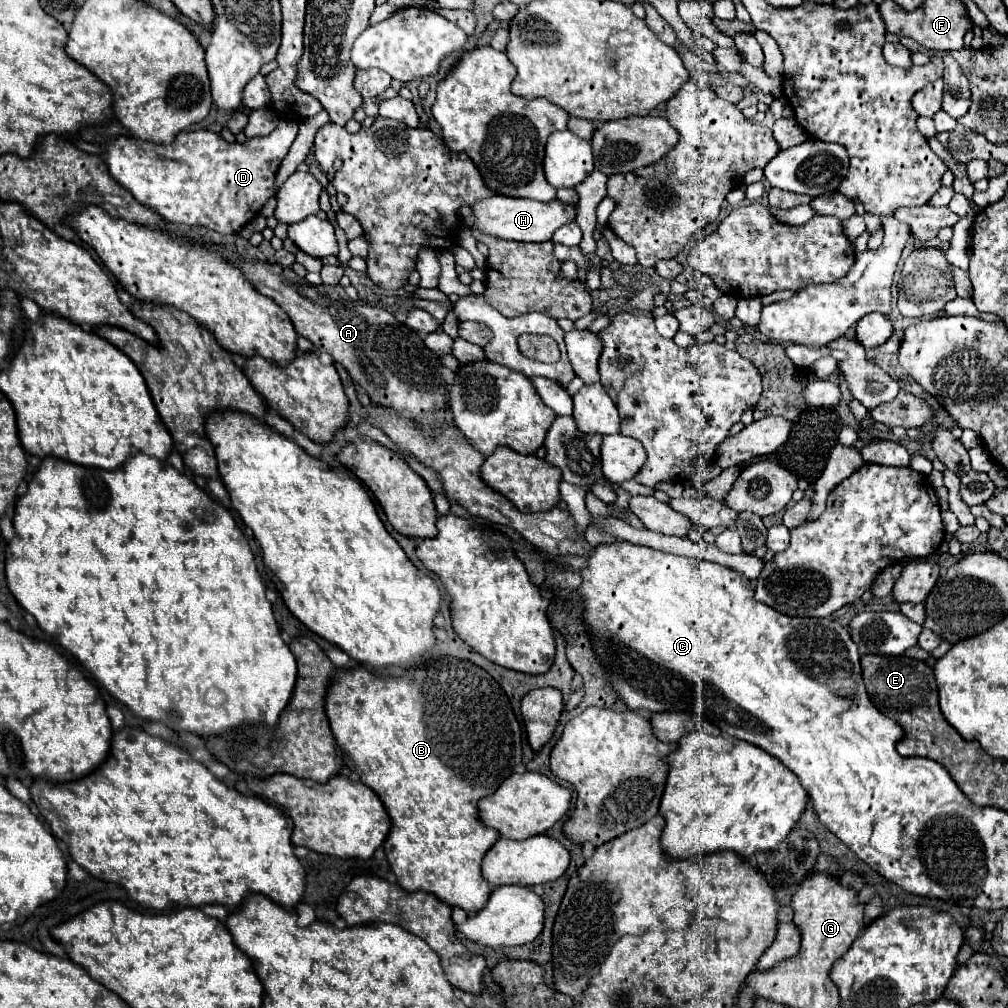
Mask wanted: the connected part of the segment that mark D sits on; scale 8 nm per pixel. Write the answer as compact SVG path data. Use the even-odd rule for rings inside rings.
M279 120L277 128L269 136L251 138L245 144L227 144L221 136L217 136L211 130L191 130L179 132L177 138L167 146L119 136L109 142L99 142L97 148L101 150L99 156L105 158L111 178L115 178L115 182L129 190L137 202L157 212L163 220L189 226L199 224L221 234L233 234L239 232L251 218L255 218L263 204L275 194L275 174L297 136L297 128L299 124L293 120Z

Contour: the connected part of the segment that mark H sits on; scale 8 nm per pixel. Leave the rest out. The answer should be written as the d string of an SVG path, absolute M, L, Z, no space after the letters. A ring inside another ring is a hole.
M491 196L475 202L471 206L473 214L473 230L479 230L483 234L501 238L501 240L513 240L513 242L545 242L551 240L553 232L575 220L575 206L565 204L561 200L551 202L535 202L527 198L505 198L505 196Z

